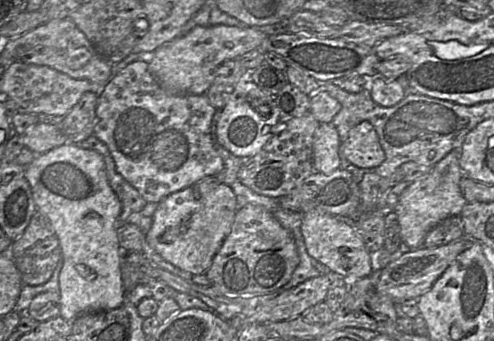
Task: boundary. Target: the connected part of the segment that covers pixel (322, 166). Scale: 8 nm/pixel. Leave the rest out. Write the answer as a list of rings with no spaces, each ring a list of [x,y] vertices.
[[[333,123],[318,125],[312,142],[312,171],[325,171],[345,165],[342,135]]]

